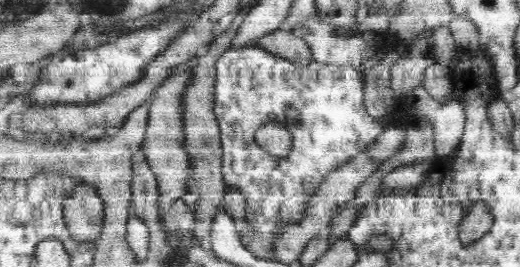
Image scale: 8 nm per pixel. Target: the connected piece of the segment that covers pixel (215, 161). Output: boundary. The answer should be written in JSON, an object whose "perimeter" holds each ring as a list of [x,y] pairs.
{"perimeter":[[[242,16],[233,18],[225,27],[218,38],[214,39],[203,52],[198,55],[198,82],[190,82],[190,90],[186,91],[186,106],[182,106],[182,124],[186,126],[186,152],[190,155],[190,162],[194,162],[194,174],[190,174],[189,180],[198,189],[199,199],[194,206],[195,225],[193,226],[194,238],[198,241],[210,239],[211,222],[221,212],[222,200],[228,187],[223,180],[223,146],[221,145],[221,132],[216,116],[214,115],[215,102],[215,70],[217,62],[223,51],[233,47],[238,28],[242,24]]]}

